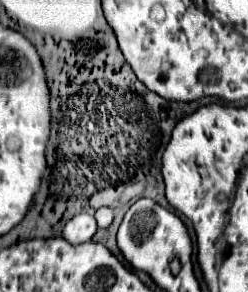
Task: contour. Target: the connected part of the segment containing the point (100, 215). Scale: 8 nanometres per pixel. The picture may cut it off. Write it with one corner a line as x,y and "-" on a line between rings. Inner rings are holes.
99,208
95,212
95,220
97,220
99,228
107,228
113,222
113,210
111,208

